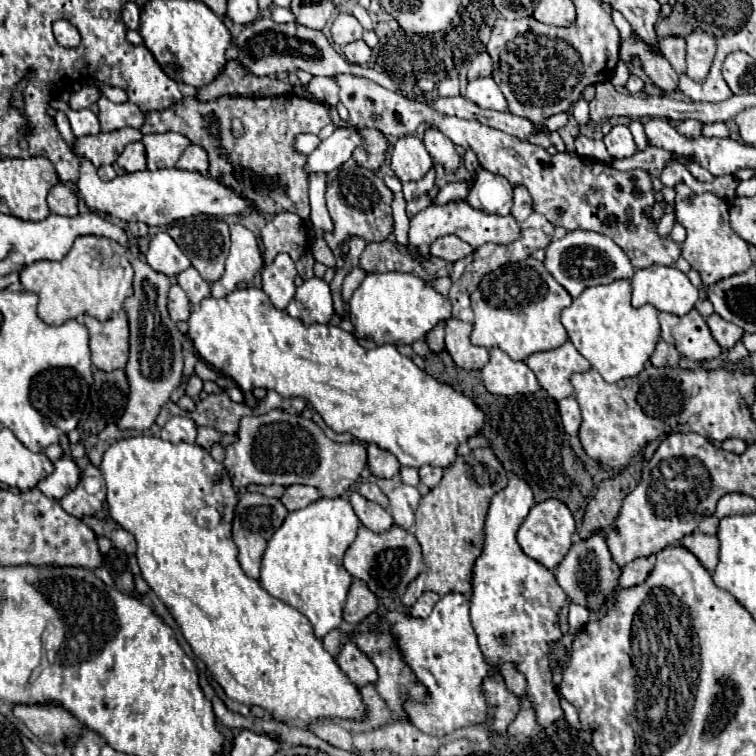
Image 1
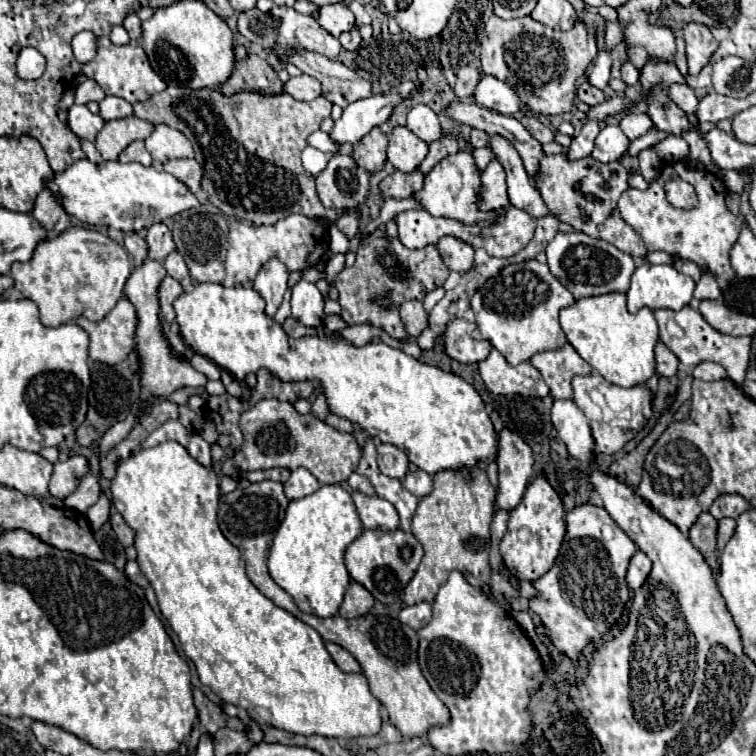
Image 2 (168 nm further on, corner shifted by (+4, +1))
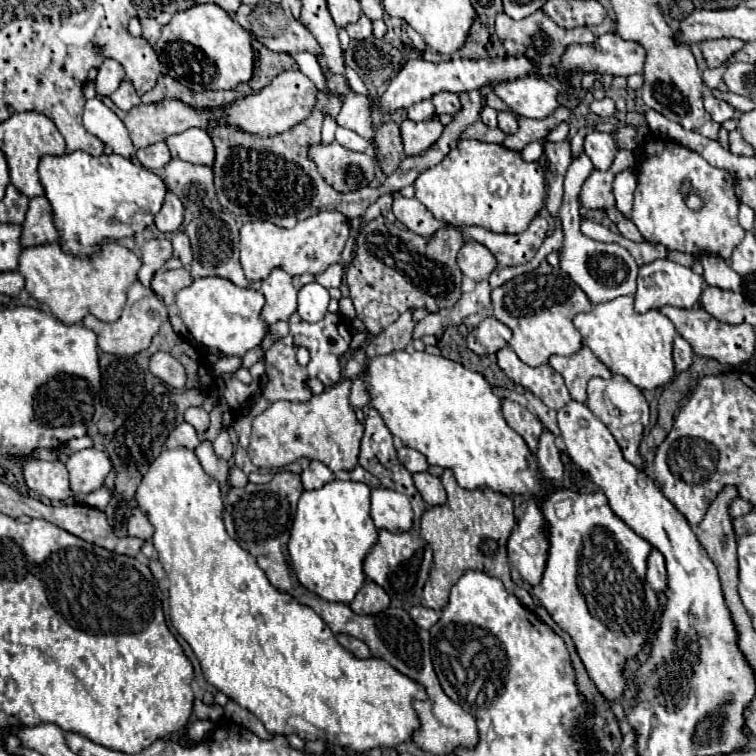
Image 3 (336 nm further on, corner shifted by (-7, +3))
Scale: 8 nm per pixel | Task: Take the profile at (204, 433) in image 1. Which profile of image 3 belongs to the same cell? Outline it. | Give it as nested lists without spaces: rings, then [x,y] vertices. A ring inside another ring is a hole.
[[[203,440],[197,448],[195,448],[195,454],[203,466],[203,470],[213,476],[221,486],[227,482],[227,476],[229,476],[229,466],[227,466],[227,460],[219,458],[213,450],[213,444],[209,440]]]

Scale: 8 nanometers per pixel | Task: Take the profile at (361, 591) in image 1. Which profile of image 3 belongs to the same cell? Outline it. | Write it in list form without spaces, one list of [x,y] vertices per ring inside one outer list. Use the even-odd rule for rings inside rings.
[[[367,580],[349,606],[355,614],[377,614],[389,606],[389,596],[381,586]]]

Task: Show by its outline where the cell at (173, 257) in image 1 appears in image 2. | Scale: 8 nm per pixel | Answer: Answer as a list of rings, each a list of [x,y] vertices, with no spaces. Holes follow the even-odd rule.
[[[156,222],[150,226],[146,242],[150,246],[150,258],[160,260],[160,262],[176,248],[172,240],[172,232],[164,222]]]

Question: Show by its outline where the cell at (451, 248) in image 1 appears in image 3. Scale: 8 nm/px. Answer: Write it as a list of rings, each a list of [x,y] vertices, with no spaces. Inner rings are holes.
[[[465,242],[457,254],[457,264],[465,276],[481,282],[487,278],[487,274],[491,274],[491,270],[495,270],[497,260],[485,246],[477,242]]]

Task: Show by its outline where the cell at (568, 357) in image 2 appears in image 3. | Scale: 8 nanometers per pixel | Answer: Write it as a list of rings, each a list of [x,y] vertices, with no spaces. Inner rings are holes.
[[[583,346],[579,352],[575,352],[571,356],[551,356],[549,366],[555,368],[563,376],[571,398],[577,402],[587,400],[585,390],[587,390],[587,382],[591,378],[595,378],[595,376],[609,378],[611,376],[609,368],[587,346]]]

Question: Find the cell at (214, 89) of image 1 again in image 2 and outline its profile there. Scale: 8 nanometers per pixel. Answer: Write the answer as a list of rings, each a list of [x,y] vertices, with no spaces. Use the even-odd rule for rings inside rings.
[[[236,46],[236,66],[232,76],[218,88],[222,94],[232,96],[236,92],[260,92],[260,94],[280,94],[282,82],[276,70],[262,60],[258,54],[244,46]]]

